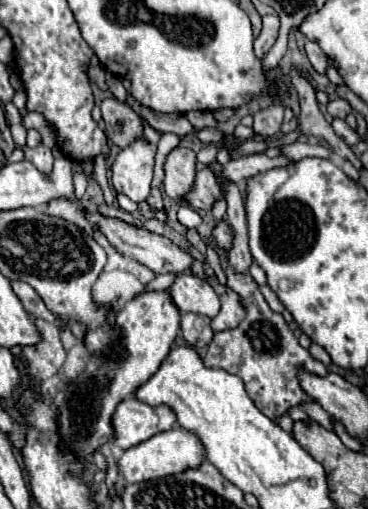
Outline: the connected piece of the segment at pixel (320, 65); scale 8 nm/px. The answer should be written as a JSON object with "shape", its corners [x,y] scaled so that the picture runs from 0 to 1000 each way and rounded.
{"shape":[[[829,83],[829,102],[834,102],[834,114],[845,122],[845,130],[856,134],[856,141],[867,141],[872,149],[889,145],[889,134],[894,134],[894,118],[889,110],[878,106],[878,98],[856,86],[856,83]]]}

